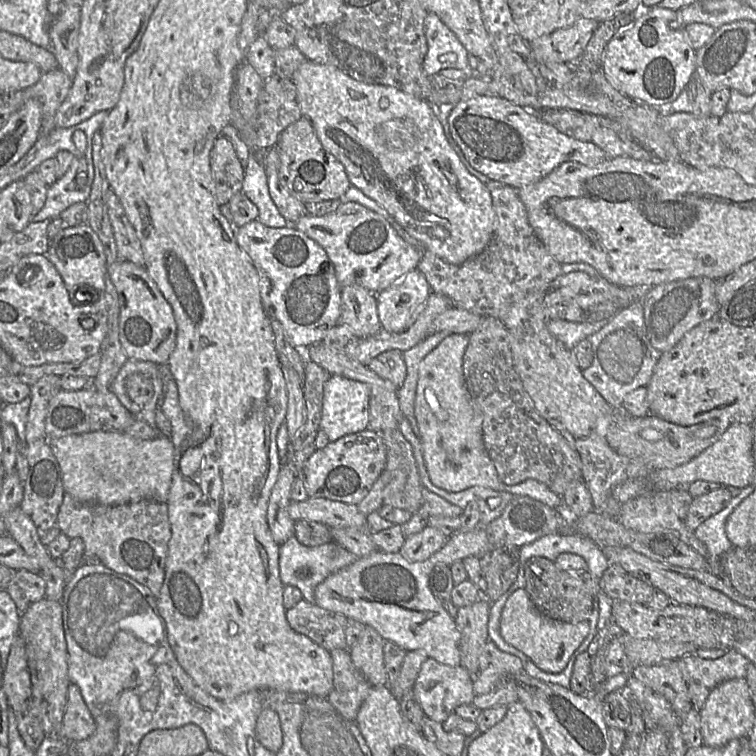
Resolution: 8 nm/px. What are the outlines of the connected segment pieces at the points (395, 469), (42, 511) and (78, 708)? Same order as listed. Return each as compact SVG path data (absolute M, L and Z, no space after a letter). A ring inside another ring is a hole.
M399 428L384 431L381 435L386 449L385 468L393 472L393 479L384 490L383 504L400 508L414 514L423 505L423 484L412 446L405 439Z
M38 440L29 445L20 443L14 471L23 483L19 507L35 524L41 543L48 546L61 533L57 515L65 494L61 470L48 440Z
M69 684L65 713L60 726L60 735L66 741L80 741L89 738L96 723L76 684Z

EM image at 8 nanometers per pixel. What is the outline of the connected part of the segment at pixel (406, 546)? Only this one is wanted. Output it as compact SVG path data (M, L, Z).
M427 525L422 531L407 536L399 552L411 562L421 562L441 549L447 538L439 529Z

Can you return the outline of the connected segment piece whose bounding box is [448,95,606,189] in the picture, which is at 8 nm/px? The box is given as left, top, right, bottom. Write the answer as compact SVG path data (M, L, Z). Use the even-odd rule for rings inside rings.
M478 95L468 100L459 101L449 114L448 125L454 141L475 170L493 181L504 183L515 189L541 180L565 162L595 166L606 159L605 152L592 142L570 137L544 122L536 112L495 95Z

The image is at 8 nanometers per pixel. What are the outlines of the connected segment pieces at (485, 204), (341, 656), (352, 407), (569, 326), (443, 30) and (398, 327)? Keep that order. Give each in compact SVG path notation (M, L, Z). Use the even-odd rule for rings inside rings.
M309 60L294 72L292 81L302 116L310 120L323 147L344 166L351 185L384 208L424 249L458 265L487 246L496 222L491 195L460 161L429 102L392 86L359 82L334 66Z
M348 650L330 651L333 662L333 688L327 699L347 720L355 722L372 685L353 665Z
M329 375L324 385L320 419L320 429L329 441L363 431L368 424L368 386L340 375Z
M562 319L550 320L549 332L560 340L568 349L572 350L583 339L589 338L600 330L607 322L572 322Z
M428 13L424 20L427 53L423 62L423 71L431 76L441 70L453 68L470 72L469 53L453 32L434 13ZM448 52L456 55L453 63L442 63L439 57Z
M414 269L398 282L376 295L382 329L390 333L405 331L415 320L431 294L424 275Z

